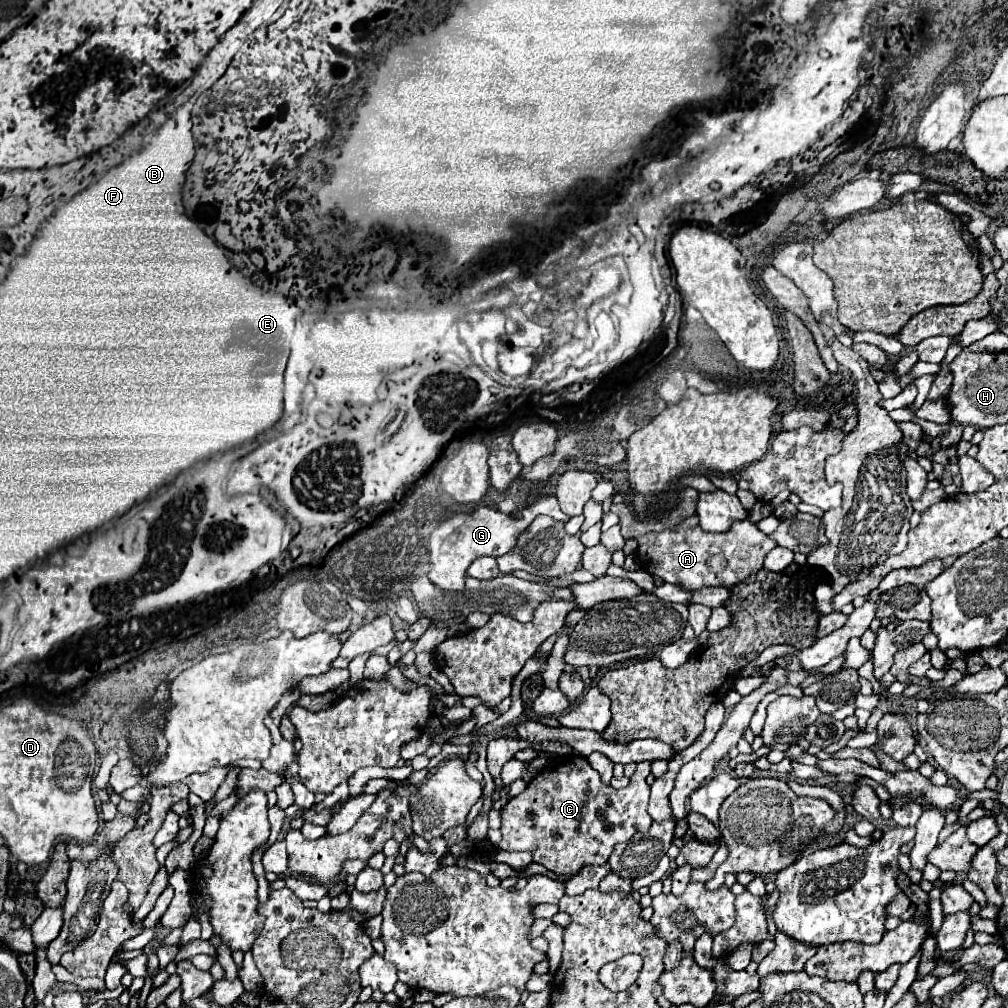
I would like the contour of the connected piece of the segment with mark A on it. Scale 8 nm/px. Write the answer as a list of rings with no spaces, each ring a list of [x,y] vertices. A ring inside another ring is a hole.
[[[692,515],[678,523],[670,531],[646,533],[636,537],[638,541],[638,559],[642,569],[650,575],[662,577],[668,583],[682,583],[686,589],[696,591],[708,585],[734,587],[742,579],[758,573],[762,569],[764,557],[776,547],[766,533],[758,531],[752,521],[740,521],[730,527],[726,533],[706,533],[698,525],[698,517]]]

